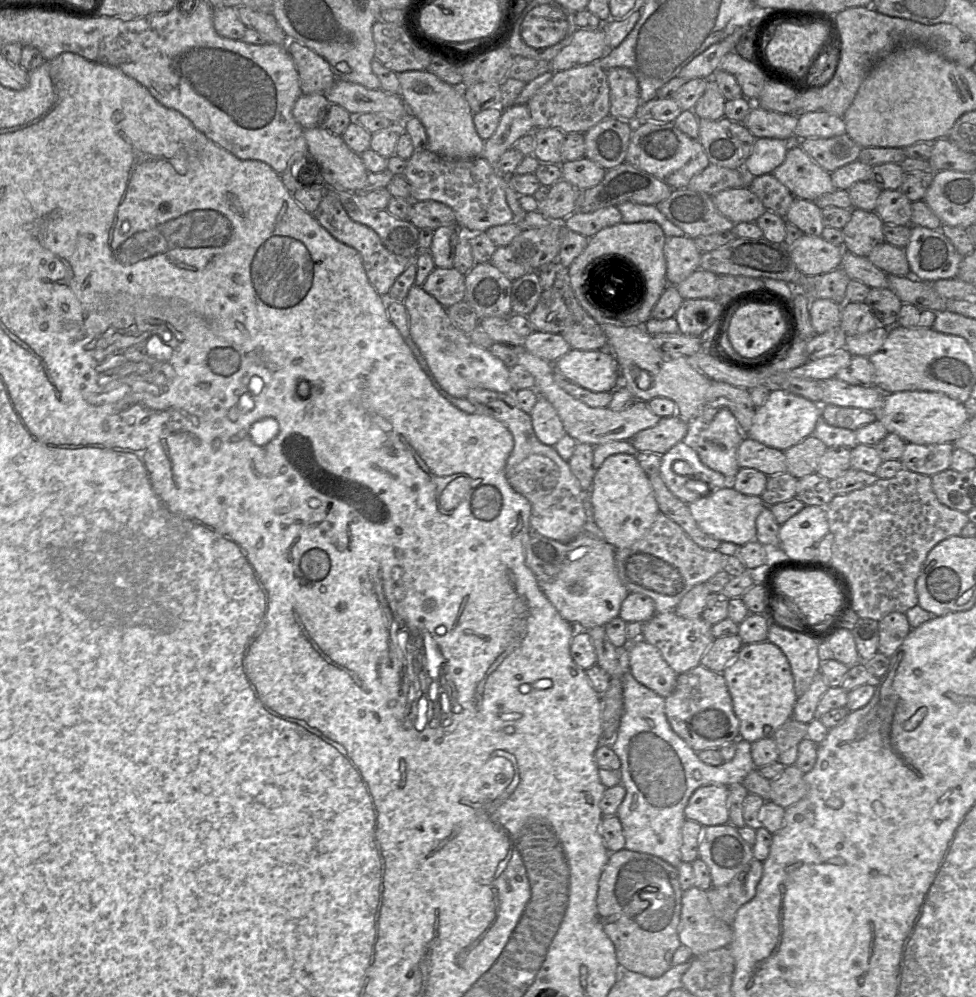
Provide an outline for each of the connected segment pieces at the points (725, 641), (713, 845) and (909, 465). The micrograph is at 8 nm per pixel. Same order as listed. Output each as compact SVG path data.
M738 635L715 638L700 661L705 668L722 673L736 658L743 643Z
M730 823L702 826L698 856L707 865L714 887L730 883L754 857L752 846L740 836L738 828Z
M907 443L900 461L903 469L933 476L950 468L954 448L952 443L924 445Z

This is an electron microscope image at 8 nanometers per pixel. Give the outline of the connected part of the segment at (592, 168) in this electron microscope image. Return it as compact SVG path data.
M584 157L575 161L560 164L562 179L568 181L579 190L598 185L605 176L606 170L598 163Z

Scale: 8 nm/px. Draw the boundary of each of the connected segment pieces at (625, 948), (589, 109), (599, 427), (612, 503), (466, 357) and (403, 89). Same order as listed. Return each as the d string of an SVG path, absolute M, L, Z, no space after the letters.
M627 849L610 853L598 882L596 906L603 931L613 944L620 971L630 971L656 978L663 975L673 965L673 955L681 945L677 928L680 920L682 892L677 868L663 859Z
M597 63L558 71L528 101L535 128L560 129L565 134L586 133L610 115L610 87L606 71Z
M528 352L518 354L518 364L527 369L535 379L535 390L546 398L555 408L567 435L577 443L589 444L593 447L614 441L631 441L640 431L655 426L661 417L651 412L647 402L634 401L629 407L621 411L613 411L606 408L592 408L575 399L555 382L554 363L549 363Z
M628 454L607 457L595 471L590 490L593 517L604 540L614 549L629 547L642 538L660 513L648 477L635 456Z
M413 285L402 302L409 317L410 337L424 356L432 376L451 396L466 398L472 389L514 393L509 368L489 349L472 343L469 334L453 325L446 309L420 286Z
M428 71L397 73L400 96L409 114L423 124L428 137L427 149L448 159L473 159L482 157L484 143L478 135L473 115L462 87L454 87Z

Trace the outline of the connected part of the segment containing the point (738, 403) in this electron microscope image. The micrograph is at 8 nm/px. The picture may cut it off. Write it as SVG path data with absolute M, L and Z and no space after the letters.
M711 381L702 414L688 422L689 437L692 432L705 429L721 409L728 409L734 415L741 432L747 437L757 409L749 391L725 382Z

